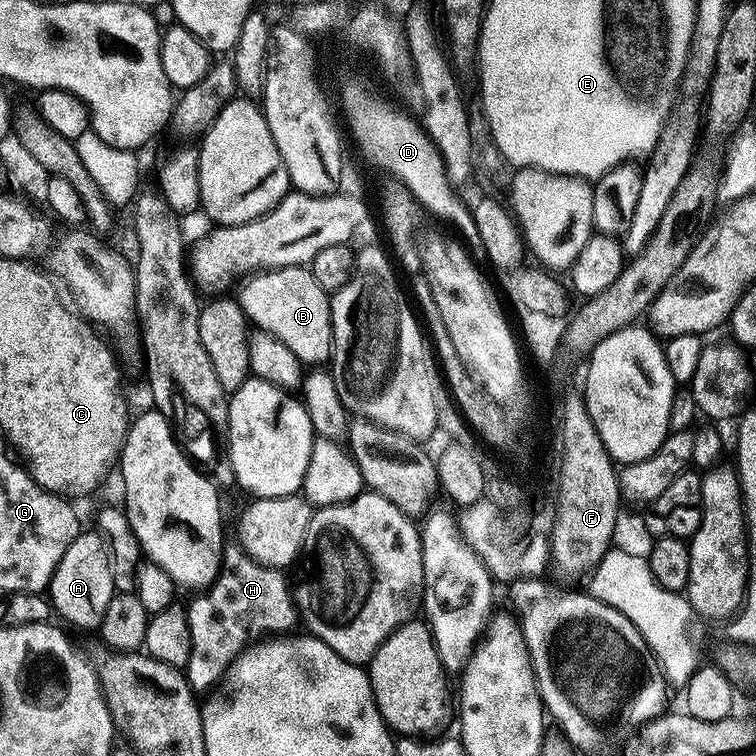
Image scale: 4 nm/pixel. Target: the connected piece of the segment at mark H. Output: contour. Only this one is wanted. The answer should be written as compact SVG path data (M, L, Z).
M232 546L224 549L224 562L220 565L220 574L212 581L205 596L200 596L187 607L188 627L191 630L190 651L186 661L186 675L193 689L202 692L206 688L215 689L228 671L233 660L244 650L248 641L248 631L252 627L284 628L288 620L296 616L292 605L292 596L288 593L288 580L276 568L267 568L256 560L251 560L240 548Z

